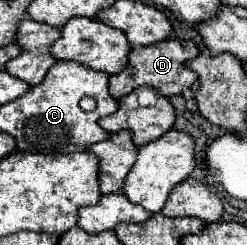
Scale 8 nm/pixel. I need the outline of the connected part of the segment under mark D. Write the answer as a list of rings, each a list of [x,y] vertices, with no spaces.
[[[170,38],[170,40],[164,40],[164,42],[158,42],[158,44],[152,44],[152,46],[138,46],[138,48],[132,48],[130,52],[130,58],[128,58],[128,66],[120,72],[120,74],[114,74],[110,76],[110,94],[120,100],[122,96],[130,94],[132,90],[136,90],[138,86],[154,86],[160,94],[164,96],[178,96],[182,94],[186,88],[190,88],[194,82],[196,82],[196,74],[184,74],[186,72],[186,62],[196,58],[200,54],[198,50],[198,44],[192,42],[192,40],[176,40],[176,38]]]

